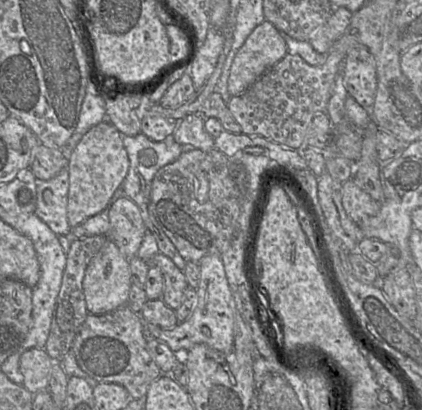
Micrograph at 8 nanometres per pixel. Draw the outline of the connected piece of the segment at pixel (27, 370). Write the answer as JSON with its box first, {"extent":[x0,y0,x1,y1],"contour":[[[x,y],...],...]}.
{"extent":[20,349,54,394],"contour":[[[29,349],[20,357],[23,387],[32,394],[47,388],[48,378],[54,361],[44,349]]]}

